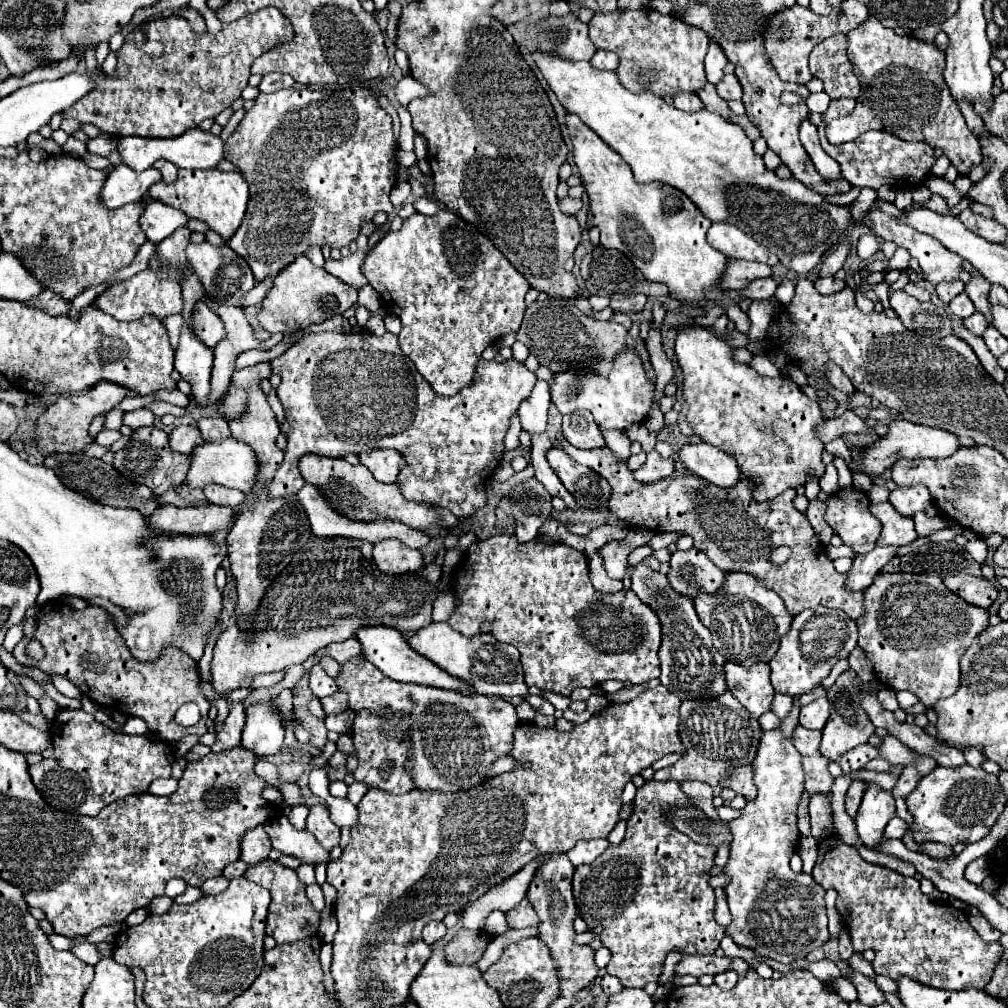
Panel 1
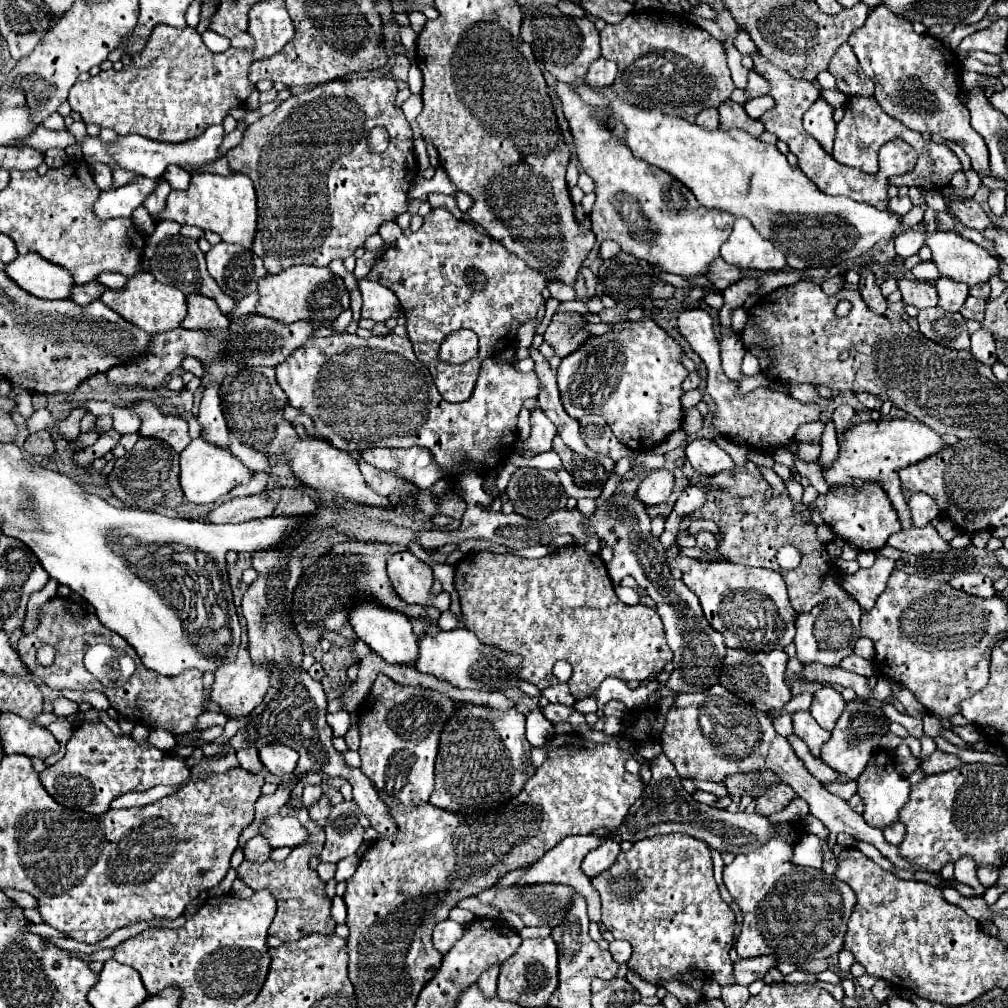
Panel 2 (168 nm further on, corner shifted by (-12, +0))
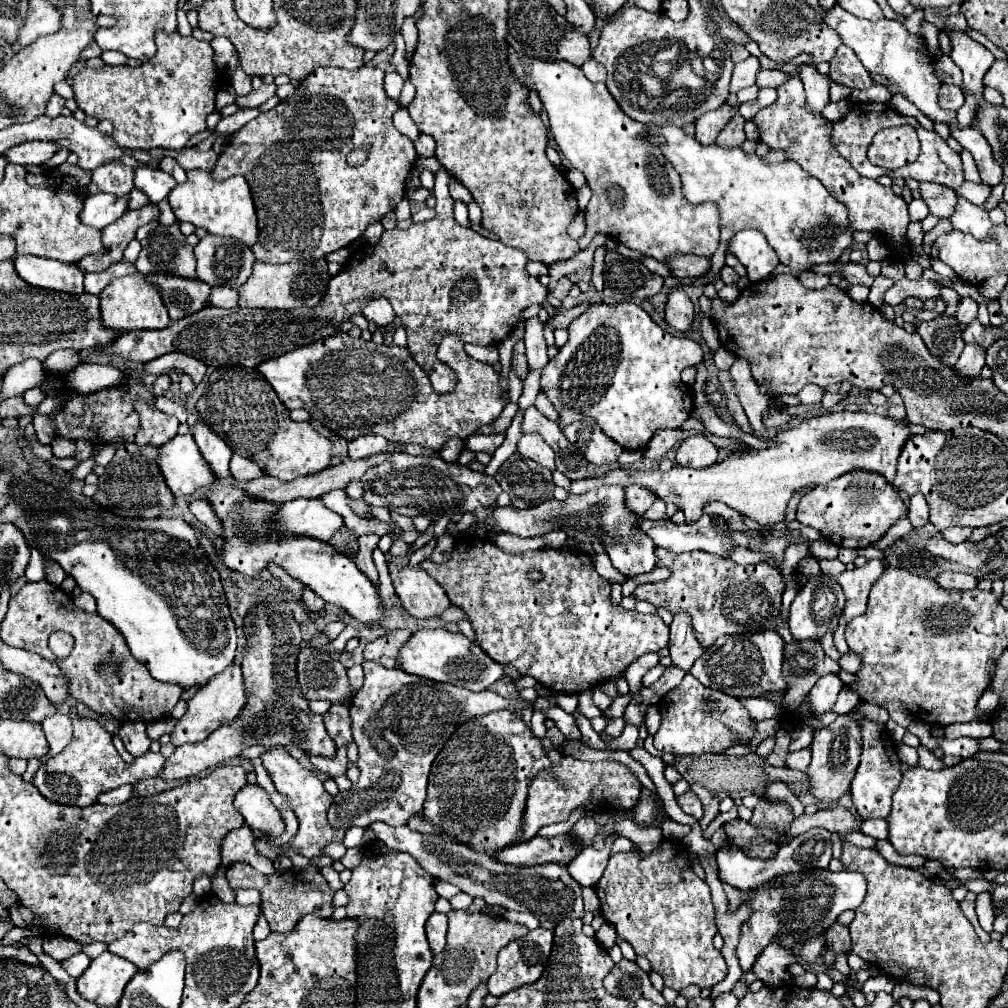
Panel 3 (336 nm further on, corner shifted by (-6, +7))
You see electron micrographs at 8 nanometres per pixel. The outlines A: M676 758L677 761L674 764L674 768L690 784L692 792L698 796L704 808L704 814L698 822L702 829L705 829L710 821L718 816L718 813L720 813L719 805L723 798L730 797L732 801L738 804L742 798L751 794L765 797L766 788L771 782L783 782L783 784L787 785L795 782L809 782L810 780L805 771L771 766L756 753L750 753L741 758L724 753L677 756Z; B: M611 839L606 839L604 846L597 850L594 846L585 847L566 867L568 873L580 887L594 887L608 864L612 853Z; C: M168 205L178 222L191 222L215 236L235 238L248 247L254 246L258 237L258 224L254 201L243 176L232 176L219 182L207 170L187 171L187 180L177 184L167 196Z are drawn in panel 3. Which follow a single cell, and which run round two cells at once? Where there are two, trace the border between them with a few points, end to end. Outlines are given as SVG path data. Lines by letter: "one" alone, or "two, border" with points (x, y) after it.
A: one
B: one
C: one

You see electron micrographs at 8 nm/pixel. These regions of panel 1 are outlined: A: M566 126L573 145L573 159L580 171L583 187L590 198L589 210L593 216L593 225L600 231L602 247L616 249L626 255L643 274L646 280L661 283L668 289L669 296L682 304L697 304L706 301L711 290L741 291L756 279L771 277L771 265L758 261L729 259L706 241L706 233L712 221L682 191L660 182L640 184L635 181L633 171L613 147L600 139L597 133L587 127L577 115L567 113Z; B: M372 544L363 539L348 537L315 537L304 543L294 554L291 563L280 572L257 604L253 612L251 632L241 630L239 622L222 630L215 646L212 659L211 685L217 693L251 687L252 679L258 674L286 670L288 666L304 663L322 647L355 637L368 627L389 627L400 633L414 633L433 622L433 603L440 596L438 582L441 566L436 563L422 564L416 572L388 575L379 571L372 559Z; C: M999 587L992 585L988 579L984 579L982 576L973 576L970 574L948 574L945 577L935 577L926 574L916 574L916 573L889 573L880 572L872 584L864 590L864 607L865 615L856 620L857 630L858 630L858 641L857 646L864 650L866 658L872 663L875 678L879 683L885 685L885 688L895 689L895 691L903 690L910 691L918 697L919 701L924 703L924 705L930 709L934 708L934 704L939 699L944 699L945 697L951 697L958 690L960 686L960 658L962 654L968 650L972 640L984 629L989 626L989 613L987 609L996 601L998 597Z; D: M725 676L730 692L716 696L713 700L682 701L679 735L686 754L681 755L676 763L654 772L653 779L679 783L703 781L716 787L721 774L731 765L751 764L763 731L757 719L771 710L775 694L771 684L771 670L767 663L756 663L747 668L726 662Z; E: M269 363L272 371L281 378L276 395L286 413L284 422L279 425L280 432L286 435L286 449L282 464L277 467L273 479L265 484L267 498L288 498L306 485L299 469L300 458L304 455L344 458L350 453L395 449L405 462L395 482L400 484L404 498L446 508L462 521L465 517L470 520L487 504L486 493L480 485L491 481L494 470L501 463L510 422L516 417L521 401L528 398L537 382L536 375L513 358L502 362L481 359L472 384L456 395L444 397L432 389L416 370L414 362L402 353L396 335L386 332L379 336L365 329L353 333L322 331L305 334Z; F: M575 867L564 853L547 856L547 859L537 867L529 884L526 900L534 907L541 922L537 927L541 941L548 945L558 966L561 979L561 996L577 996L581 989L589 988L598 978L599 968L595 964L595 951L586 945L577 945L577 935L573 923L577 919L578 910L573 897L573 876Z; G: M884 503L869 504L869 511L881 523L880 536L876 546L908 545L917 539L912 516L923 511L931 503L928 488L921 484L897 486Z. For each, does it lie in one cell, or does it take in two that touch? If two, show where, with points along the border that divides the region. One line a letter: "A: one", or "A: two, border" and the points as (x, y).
A: two, border (729, 259), (719, 285), (720, 289)
B: one
C: two, border (943, 578), (943, 584), (960, 599), (986, 610)
D: two, border (731, 692), (737, 701), (756, 719)
E: one
F: one
G: two, border (887, 501), (901, 514), (910, 518)

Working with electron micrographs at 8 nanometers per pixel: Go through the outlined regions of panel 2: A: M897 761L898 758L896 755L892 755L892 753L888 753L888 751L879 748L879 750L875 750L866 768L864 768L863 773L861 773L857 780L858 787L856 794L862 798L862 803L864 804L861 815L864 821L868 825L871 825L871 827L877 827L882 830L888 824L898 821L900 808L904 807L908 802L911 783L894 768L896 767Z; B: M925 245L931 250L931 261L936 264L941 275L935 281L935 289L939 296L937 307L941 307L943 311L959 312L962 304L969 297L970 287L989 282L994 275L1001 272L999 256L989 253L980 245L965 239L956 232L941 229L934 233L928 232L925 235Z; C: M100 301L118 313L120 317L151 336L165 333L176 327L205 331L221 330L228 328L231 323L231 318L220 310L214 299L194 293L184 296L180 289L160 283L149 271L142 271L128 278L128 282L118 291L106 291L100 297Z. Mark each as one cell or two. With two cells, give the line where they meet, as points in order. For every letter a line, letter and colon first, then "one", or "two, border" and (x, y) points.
A: one
B: two, border (940, 276), (947, 276), (959, 282), (964, 282), (969, 287)
C: two, border (185, 295), (186, 314), (179, 323), (181, 326)

